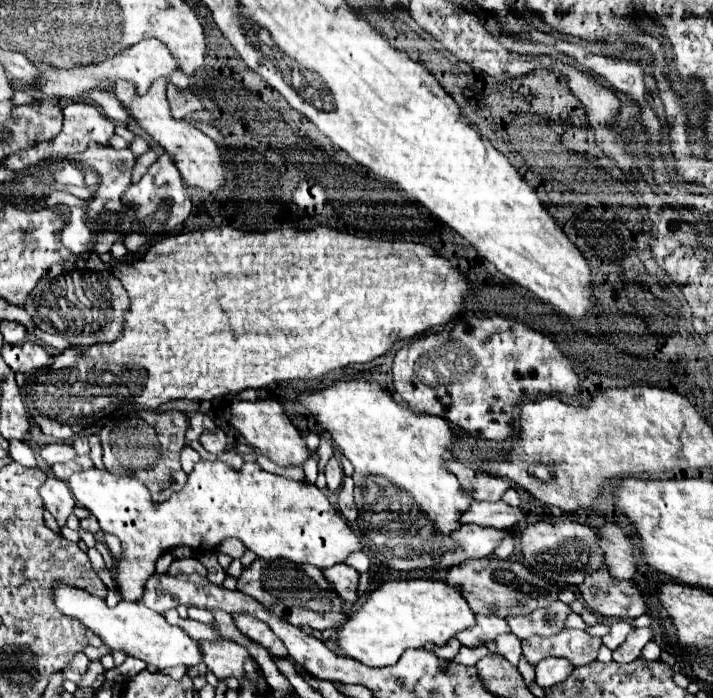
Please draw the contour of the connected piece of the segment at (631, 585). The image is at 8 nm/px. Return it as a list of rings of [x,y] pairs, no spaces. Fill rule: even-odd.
[[[606,568],[594,572],[592,576],[588,576],[580,588],[580,594],[584,598],[584,602],[588,604],[588,608],[592,612],[600,612],[602,616],[616,616],[616,618],[638,618],[642,614],[648,614],[648,602],[640,590],[640,586],[632,580],[618,580],[614,578]]]

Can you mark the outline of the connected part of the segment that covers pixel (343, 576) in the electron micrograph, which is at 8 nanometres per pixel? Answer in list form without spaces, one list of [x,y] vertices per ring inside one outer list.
[[[334,564],[332,568],[324,570],[324,576],[334,582],[334,590],[346,602],[358,602],[358,572],[348,564]]]

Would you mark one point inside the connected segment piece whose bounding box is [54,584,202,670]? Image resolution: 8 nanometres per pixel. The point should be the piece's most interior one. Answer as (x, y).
(141, 632)

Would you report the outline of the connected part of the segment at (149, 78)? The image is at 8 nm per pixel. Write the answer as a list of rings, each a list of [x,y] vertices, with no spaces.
[[[148,38],[142,40],[138,44],[134,44],[132,48],[124,50],[120,56],[110,58],[106,62],[98,62],[98,64],[88,64],[88,66],[76,66],[70,70],[58,70],[56,74],[50,72],[42,72],[36,80],[36,86],[48,94],[48,96],[64,96],[64,98],[84,98],[94,90],[100,92],[108,92],[114,94],[112,88],[112,80],[130,80],[136,84],[136,94],[142,96],[150,84],[158,78],[168,78],[172,76],[172,72],[178,70],[178,60],[176,56],[168,50],[168,46],[164,42],[160,42],[158,38]]]

